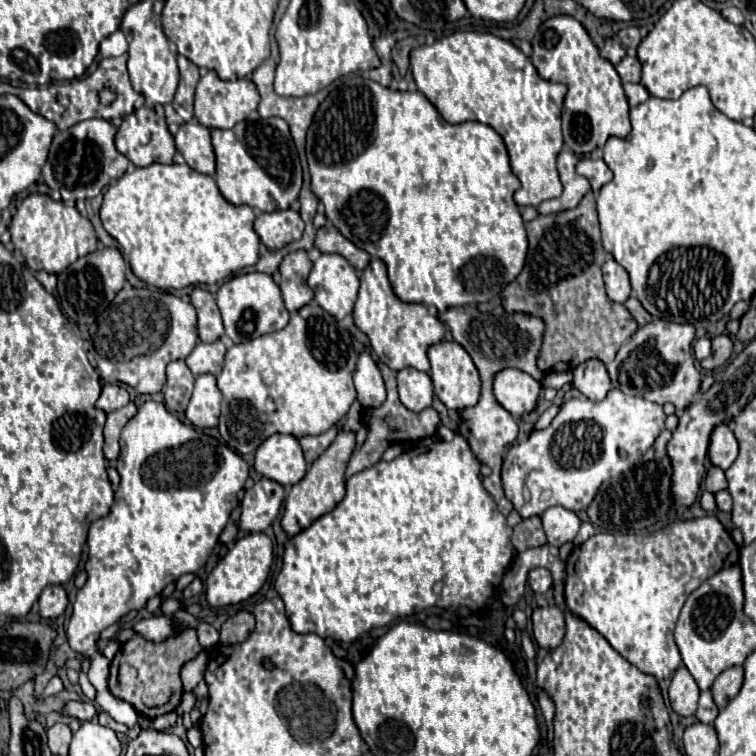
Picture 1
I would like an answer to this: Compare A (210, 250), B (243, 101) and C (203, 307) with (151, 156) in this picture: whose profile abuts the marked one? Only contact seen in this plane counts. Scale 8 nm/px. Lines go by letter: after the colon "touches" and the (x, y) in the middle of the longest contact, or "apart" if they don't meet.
A: touches (153, 163)
B: apart
C: apart

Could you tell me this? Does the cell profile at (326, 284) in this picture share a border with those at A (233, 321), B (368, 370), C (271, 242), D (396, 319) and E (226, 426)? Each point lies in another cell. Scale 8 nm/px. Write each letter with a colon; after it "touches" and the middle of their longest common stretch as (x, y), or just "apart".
A: apart
B: apart
C: apart
D: touches (357, 294)
E: touches (327, 311)

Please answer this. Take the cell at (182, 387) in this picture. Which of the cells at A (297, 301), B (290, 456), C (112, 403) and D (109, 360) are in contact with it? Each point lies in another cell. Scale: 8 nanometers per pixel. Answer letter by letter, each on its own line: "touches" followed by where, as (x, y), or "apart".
A: apart
B: apart
C: apart
D: touches (165, 372)

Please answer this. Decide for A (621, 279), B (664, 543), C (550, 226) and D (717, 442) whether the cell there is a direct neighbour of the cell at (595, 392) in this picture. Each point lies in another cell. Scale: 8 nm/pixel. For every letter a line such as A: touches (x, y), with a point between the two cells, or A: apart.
A: apart
B: apart
C: touches (589, 359)
D: apart

